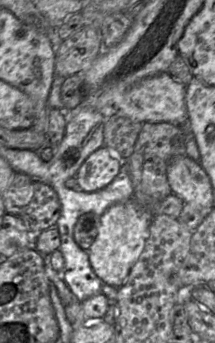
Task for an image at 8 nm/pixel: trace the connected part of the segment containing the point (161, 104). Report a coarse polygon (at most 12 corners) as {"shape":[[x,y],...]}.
{"shape":[[162,72],[122,96],[117,112],[188,129],[186,86]]}

